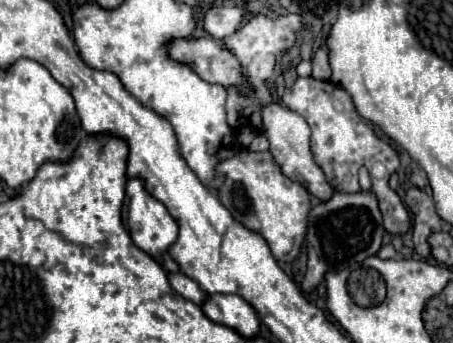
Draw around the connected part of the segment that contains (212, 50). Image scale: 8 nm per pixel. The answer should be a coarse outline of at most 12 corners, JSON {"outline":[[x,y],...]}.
{"outline":[[173,38],[167,54],[205,82],[245,86],[237,60],[213,38]]}

